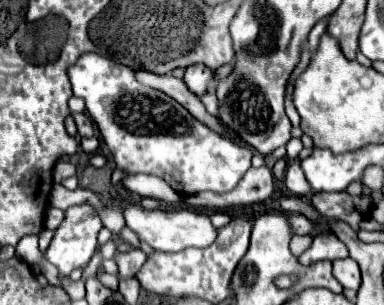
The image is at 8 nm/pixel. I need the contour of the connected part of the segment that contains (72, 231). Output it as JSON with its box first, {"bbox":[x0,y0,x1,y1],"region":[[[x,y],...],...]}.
{"bbox":[44,202,104,276],"region":[[[88,202],[78,204],[78,206],[70,206],[64,212],[62,224],[54,232],[54,238],[50,242],[50,248],[44,254],[46,260],[52,262],[60,270],[60,274],[64,274],[64,276],[68,276],[74,268],[84,268],[90,262],[90,258],[92,258],[92,254],[96,250],[96,244],[98,244],[96,238],[98,238],[98,232],[102,230],[102,226],[104,224],[100,220],[98,210],[94,206],[90,206]]]}

